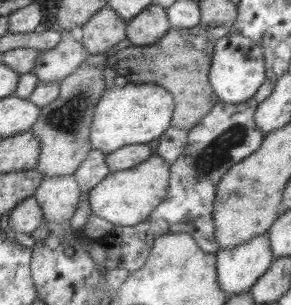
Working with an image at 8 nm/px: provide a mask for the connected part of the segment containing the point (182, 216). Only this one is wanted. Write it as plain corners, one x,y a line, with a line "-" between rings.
253,97
236,105
219,101
187,130
182,154
169,164
167,195
146,220
134,226
114,227
108,231
108,246
102,246
106,248
107,256
101,265
103,270
123,268
128,272
135,271
145,263
154,239
168,233
188,233
200,250
212,254
217,252
219,244
215,241
213,223
215,188
220,177
232,165
261,145
263,134
253,121
256,107

